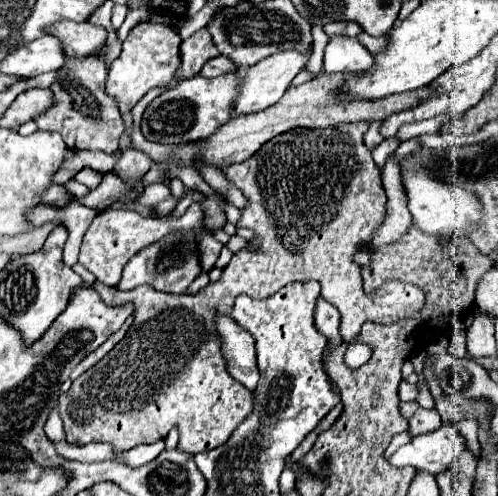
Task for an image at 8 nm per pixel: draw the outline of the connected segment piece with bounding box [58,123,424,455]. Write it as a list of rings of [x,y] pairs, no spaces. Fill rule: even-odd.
[[[350,123],[350,125],[338,125],[334,129],[300,129],[294,133],[282,133],[282,137],[274,137],[274,141],[268,141],[258,153],[254,153],[250,159],[238,163],[238,165],[230,165],[230,169],[224,169],[224,175],[228,177],[228,181],[232,181],[238,189],[242,189],[242,193],[246,195],[248,199],[248,205],[246,209],[242,209],[242,217],[236,224],[237,228],[248,228],[252,229],[256,233],[256,239],[252,241],[254,245],[260,245],[260,251],[258,253],[250,253],[250,251],[238,251],[232,255],[232,261],[226,265],[220,281],[216,283],[210,283],[206,285],[200,293],[196,295],[172,295],[172,293],[162,293],[162,291],[156,291],[152,289],[150,285],[140,285],[136,289],[130,289],[130,291],[118,291],[116,287],[108,287],[108,285],[102,285],[100,281],[94,283],[94,289],[100,293],[100,297],[106,301],[106,305],[122,305],[122,303],[128,303],[132,301],[134,303],[134,323],[130,325],[126,337],[106,355],[102,357],[92,369],[88,369],[86,373],[82,373],[70,387],[68,393],[60,395],[60,403],[58,403],[58,409],[60,409],[60,417],[64,421],[64,435],[66,435],[66,441],[70,445],[88,445],[88,443],[110,443],[114,447],[116,453],[122,453],[122,451],[128,451],[136,445],[142,445],[142,443],[154,443],[158,439],[164,439],[168,435],[168,431],[172,427],[178,427],[180,429],[180,443],[178,443],[178,449],[180,451],[186,451],[190,455],[196,455],[196,453],[202,453],[202,451],[208,451],[208,449],[214,449],[222,443],[228,441],[228,437],[232,435],[232,431],[238,427],[238,423],[250,413],[252,409],[252,391],[248,391],[244,385],[240,385],[236,379],[230,377],[230,373],[226,371],[226,361],[222,357],[222,351],[220,351],[220,337],[216,335],[216,329],[214,329],[214,315],[216,311],[220,309],[220,313],[228,315],[232,305],[234,305],[234,299],[244,293],[252,299],[268,299],[272,297],[278,289],[282,289],[284,285],[292,283],[292,281],[320,281],[322,285],[322,297],[326,297],[330,303],[334,301],[334,307],[338,309],[340,313],[340,335],[342,339],[356,339],[358,333],[360,333],[360,327],[364,325],[364,321],[378,321],[382,325],[386,323],[394,323],[410,313],[414,313],[418,307],[422,307],[422,301],[424,301],[424,293],[414,285],[408,285],[408,283],[400,283],[400,281],[389,281],[385,284],[385,290],[381,290],[378,293],[367,294],[363,290],[363,280],[361,276],[361,266],[353,261],[353,256],[356,251],[360,251],[360,247],[364,247],[372,233],[374,233],[374,227],[380,225],[380,221],[384,219],[384,205],[386,205],[386,193],[384,193],[384,187],[382,187],[382,179],[380,179],[380,171],[376,169],[374,161],[372,161],[372,155],[370,151],[366,149],[362,137],[368,129],[368,123]],[[324,251],[330,251],[332,253],[332,271],[328,271],[328,279],[324,277]]]

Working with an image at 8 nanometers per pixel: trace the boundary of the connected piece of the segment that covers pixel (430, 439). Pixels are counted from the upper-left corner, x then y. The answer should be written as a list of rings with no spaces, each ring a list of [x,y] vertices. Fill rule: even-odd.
[[[442,425],[436,431],[414,437],[410,443],[402,445],[394,455],[388,457],[392,467],[416,467],[418,471],[440,473],[448,469],[456,457],[462,453],[466,441],[454,429],[454,425]]]

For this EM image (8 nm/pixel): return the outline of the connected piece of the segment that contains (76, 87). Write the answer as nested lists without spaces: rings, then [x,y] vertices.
[[[96,55],[88,57],[70,57],[58,71],[50,91],[54,95],[52,107],[34,117],[34,123],[40,131],[56,131],[64,137],[68,149],[92,149],[114,153],[118,149],[118,139],[124,131],[122,115],[114,105],[112,97],[104,93],[104,77],[108,75],[108,67]]]

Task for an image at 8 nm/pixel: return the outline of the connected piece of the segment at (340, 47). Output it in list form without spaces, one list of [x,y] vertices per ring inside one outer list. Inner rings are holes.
[[[330,37],[324,49],[324,71],[326,73],[354,73],[368,69],[372,55],[358,39],[352,37]]]

